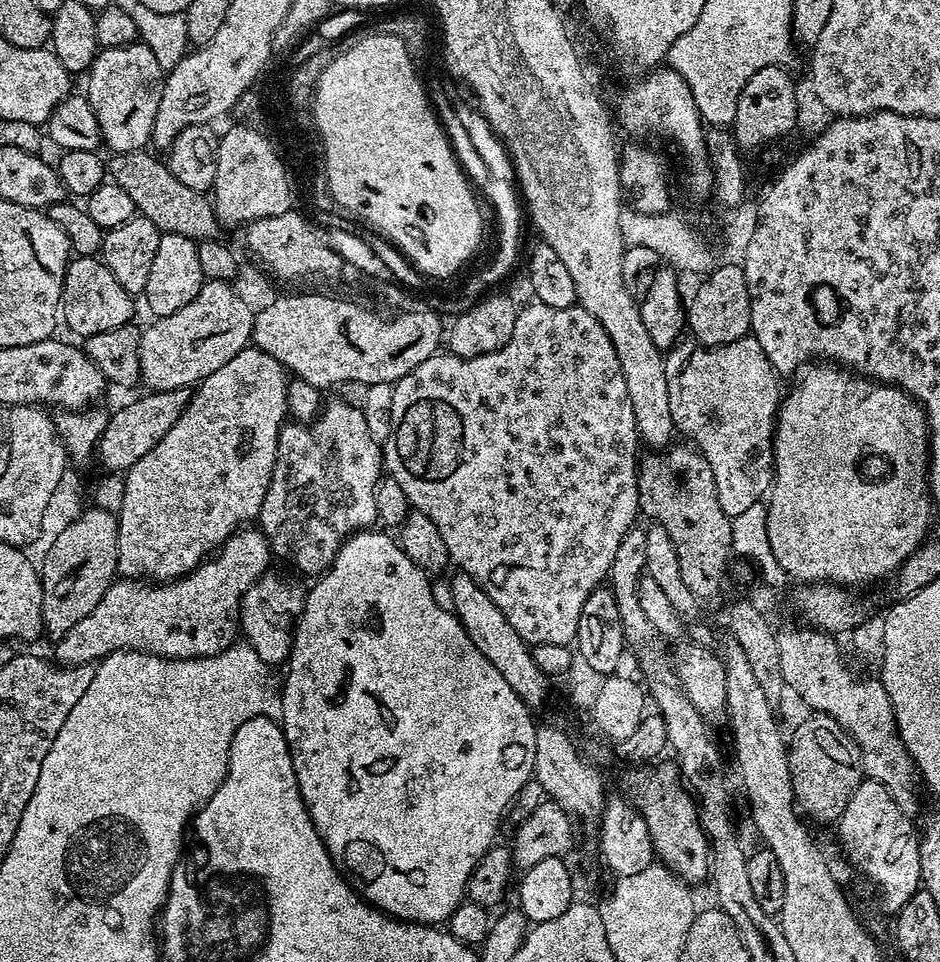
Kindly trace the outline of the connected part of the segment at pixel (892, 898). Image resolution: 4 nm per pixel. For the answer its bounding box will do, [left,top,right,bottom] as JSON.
[840,779,921,914]

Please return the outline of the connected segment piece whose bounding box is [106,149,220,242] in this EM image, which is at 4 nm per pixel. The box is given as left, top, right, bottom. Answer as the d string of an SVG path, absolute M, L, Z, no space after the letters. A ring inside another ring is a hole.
M145 149L113 153L106 162L106 172L111 183L122 186L122 190L126 190L133 199L137 211L158 226L162 234L182 234L197 242L217 235L220 226L213 220L215 209L211 201L203 193L183 185L170 174L161 159L158 161L149 154Z

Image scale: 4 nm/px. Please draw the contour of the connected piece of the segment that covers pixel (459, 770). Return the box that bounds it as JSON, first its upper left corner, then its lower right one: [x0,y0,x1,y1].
[282,530,537,926]

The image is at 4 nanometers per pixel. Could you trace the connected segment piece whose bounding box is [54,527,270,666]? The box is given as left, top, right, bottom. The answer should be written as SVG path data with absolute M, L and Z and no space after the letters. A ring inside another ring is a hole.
M245 527L243 530L238 530L229 540L222 545L222 547L215 553L216 560L213 558L205 559L203 562L196 565L187 574L181 575L179 578L169 579L167 582L145 582L140 578L120 578L109 586L106 590L106 594L102 595L102 600L98 602L98 606L94 606L94 610L90 611L90 614L86 615L86 618L82 618L80 622L76 622L74 626L71 626L70 630L67 630L66 634L63 634L60 640L55 641L54 648L56 648L55 659L64 666L75 666L77 664L91 664L93 662L99 662L104 657L111 654L111 652L149 652L155 656L167 656L170 660L193 660L196 656L215 656L217 652L222 648L227 648L229 644L233 643L234 636L232 636L232 624L234 628L234 621L237 619L240 610L240 599L244 591L248 588L251 582L259 579L266 572L269 571L270 565L270 549L268 546L268 540L264 536L263 532L257 530L255 527Z

